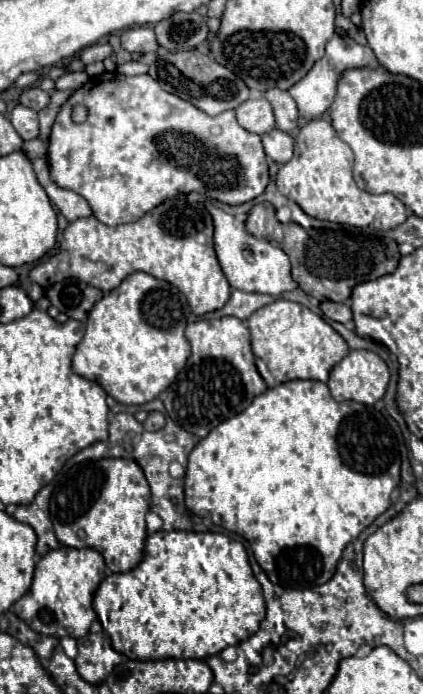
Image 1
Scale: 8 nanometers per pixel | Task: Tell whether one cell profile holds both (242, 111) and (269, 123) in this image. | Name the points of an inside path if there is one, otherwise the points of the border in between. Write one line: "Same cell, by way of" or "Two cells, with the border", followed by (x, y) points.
Same cell, by way of (250, 124)

